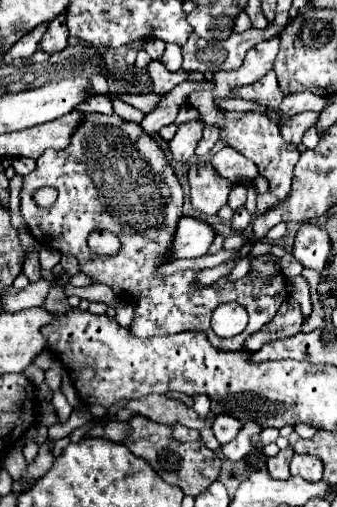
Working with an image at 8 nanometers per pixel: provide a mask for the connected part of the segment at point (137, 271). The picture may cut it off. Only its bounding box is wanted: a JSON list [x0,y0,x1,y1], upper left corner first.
[20,113,290,351]

